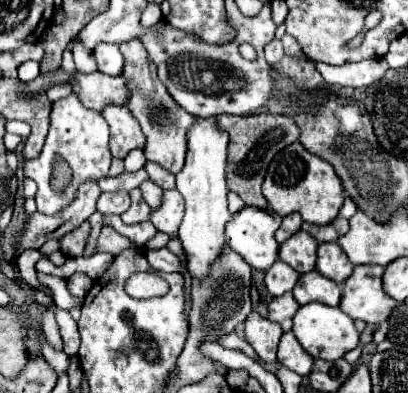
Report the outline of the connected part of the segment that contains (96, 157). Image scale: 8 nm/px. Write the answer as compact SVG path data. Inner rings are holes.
M69 95L65 99L59 99L53 103L53 111L51 111L51 127L49 127L49 135L45 141L43 151L39 153L39 157L35 159L23 159L23 173L25 177L33 179L39 187L35 201L37 201L37 211L45 213L45 215L55 215L57 211L63 211L65 205L65 195L71 191L75 197L79 185L83 185L85 181L99 181L109 177L109 167L111 167L111 153L109 153L109 125L103 119L101 113L85 107L77 95ZM61 155L73 169L73 181L71 185L65 189L65 193L55 195L55 191L49 187L49 179L51 179L51 163L53 157Z

